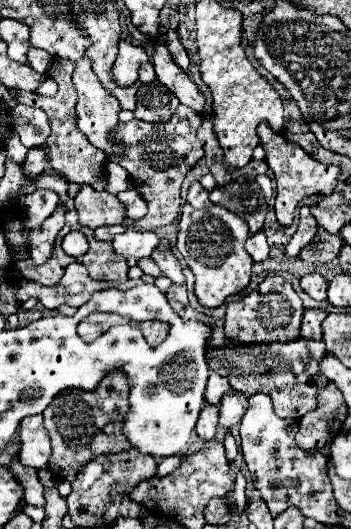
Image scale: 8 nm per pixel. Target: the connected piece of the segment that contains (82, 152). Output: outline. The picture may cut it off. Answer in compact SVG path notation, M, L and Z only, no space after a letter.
M53 57L53 63L49 67L49 71L45 73L47 77L51 77L57 85L59 91L55 97L41 97L41 95L33 95L33 93L21 93L19 95L19 103L31 105L31 107L41 107L51 123L51 135L47 139L47 157L49 163L55 171L63 173L67 177L67 181L75 181L75 183L87 183L97 191L105 191L107 189L107 155L105 151L93 147L85 135L81 135L81 131L77 131L75 125L75 87L71 83L71 73L75 69L75 63L69 59L61 59L61 57Z

